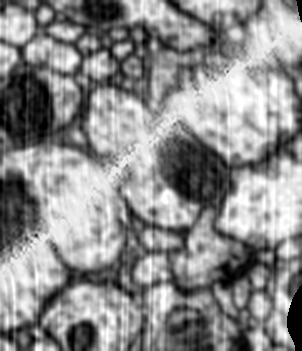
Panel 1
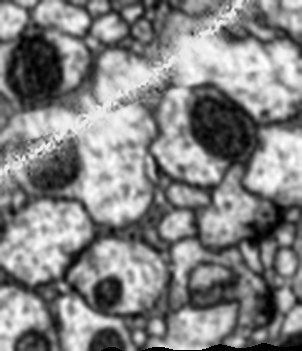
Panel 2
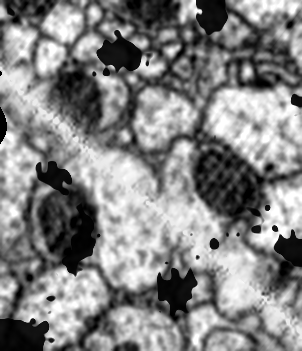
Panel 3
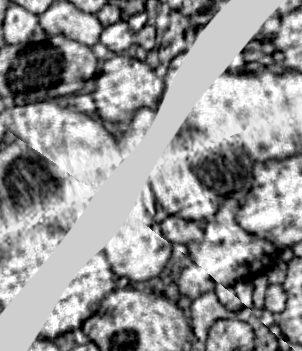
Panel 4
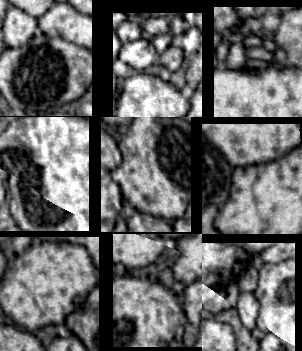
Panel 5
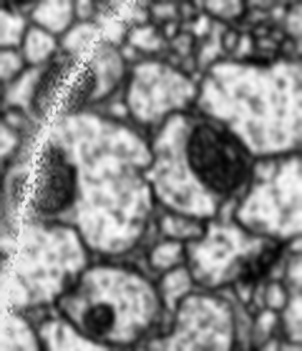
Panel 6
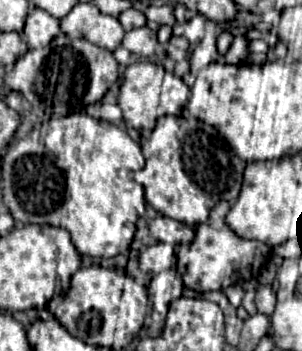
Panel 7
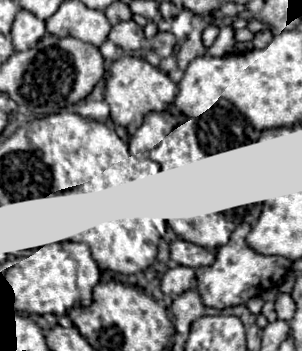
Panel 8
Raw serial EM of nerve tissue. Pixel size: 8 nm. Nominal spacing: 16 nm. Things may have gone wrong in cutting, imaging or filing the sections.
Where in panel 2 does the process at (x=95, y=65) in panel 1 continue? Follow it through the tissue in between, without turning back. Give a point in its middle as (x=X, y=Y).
(x=111, y=28)

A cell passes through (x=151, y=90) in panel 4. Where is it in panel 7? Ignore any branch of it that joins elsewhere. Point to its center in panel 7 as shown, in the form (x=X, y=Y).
(x=147, y=93)

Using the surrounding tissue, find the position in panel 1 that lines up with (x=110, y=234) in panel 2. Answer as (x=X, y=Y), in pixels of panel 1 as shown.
(x=83, y=279)

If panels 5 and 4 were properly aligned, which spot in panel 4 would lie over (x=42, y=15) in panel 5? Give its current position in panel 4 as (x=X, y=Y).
(x=43, y=12)

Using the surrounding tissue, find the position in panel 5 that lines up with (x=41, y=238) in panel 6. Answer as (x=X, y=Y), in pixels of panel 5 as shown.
(x=51, y=258)

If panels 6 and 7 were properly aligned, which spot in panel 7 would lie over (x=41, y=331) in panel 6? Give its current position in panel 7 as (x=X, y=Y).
(x=32, y=333)

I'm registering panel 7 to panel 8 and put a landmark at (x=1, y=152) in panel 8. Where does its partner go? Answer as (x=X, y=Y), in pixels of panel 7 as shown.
(x=14, y=155)

